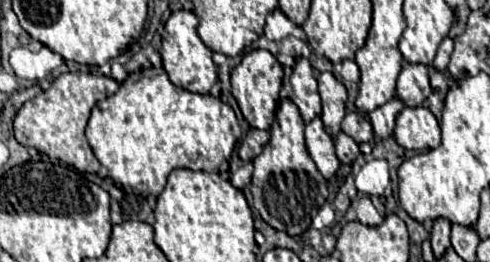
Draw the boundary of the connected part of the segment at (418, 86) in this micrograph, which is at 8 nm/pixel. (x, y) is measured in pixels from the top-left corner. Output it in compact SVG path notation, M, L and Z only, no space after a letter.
M404 65L396 85L396 99L400 99L406 107L420 107L430 93L432 89L428 81L428 67Z

